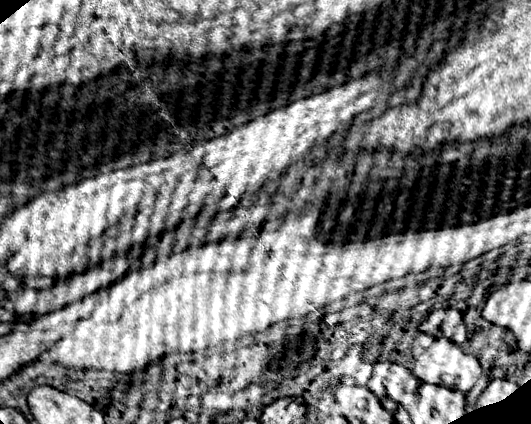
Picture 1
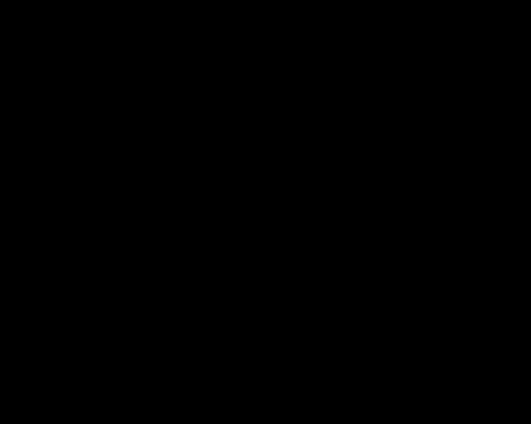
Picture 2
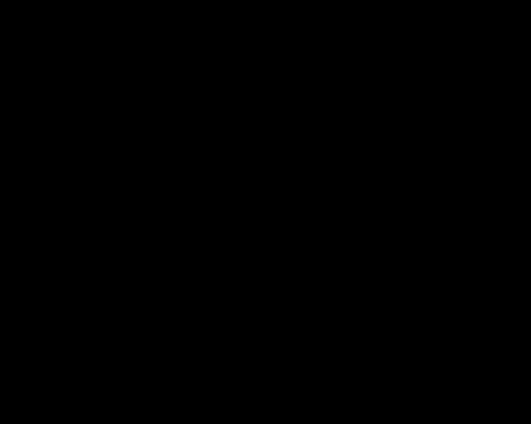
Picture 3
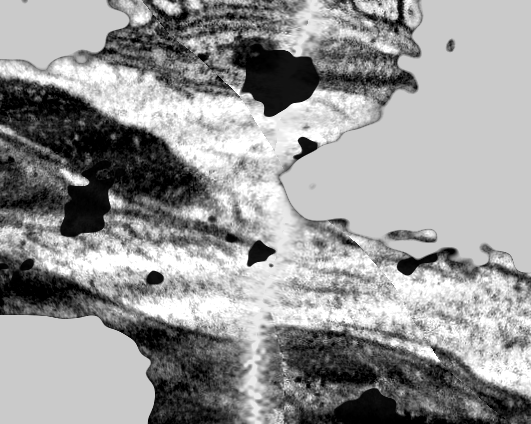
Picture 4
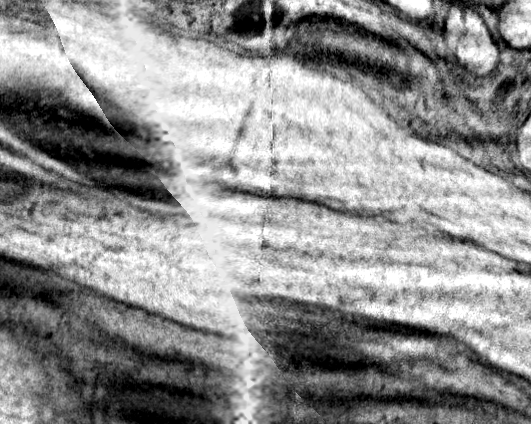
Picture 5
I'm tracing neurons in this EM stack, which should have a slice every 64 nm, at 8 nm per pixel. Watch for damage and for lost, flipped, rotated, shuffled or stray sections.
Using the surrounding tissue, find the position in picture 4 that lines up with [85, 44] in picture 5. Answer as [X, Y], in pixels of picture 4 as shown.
[87, 82]

